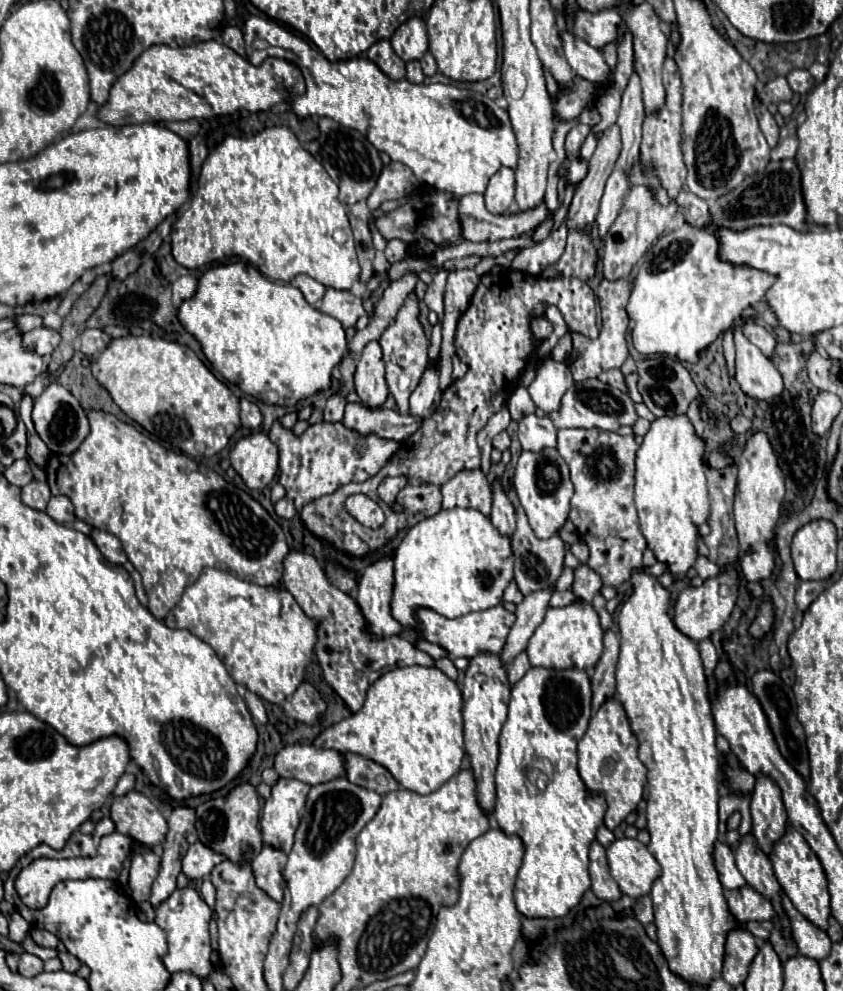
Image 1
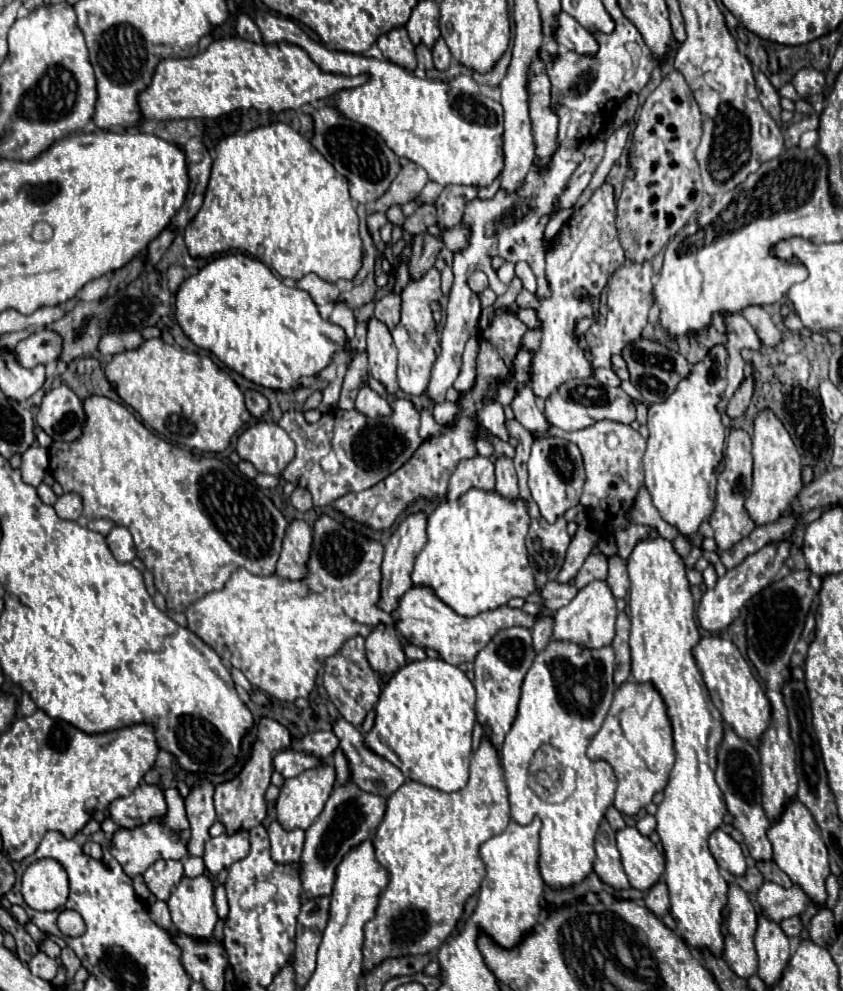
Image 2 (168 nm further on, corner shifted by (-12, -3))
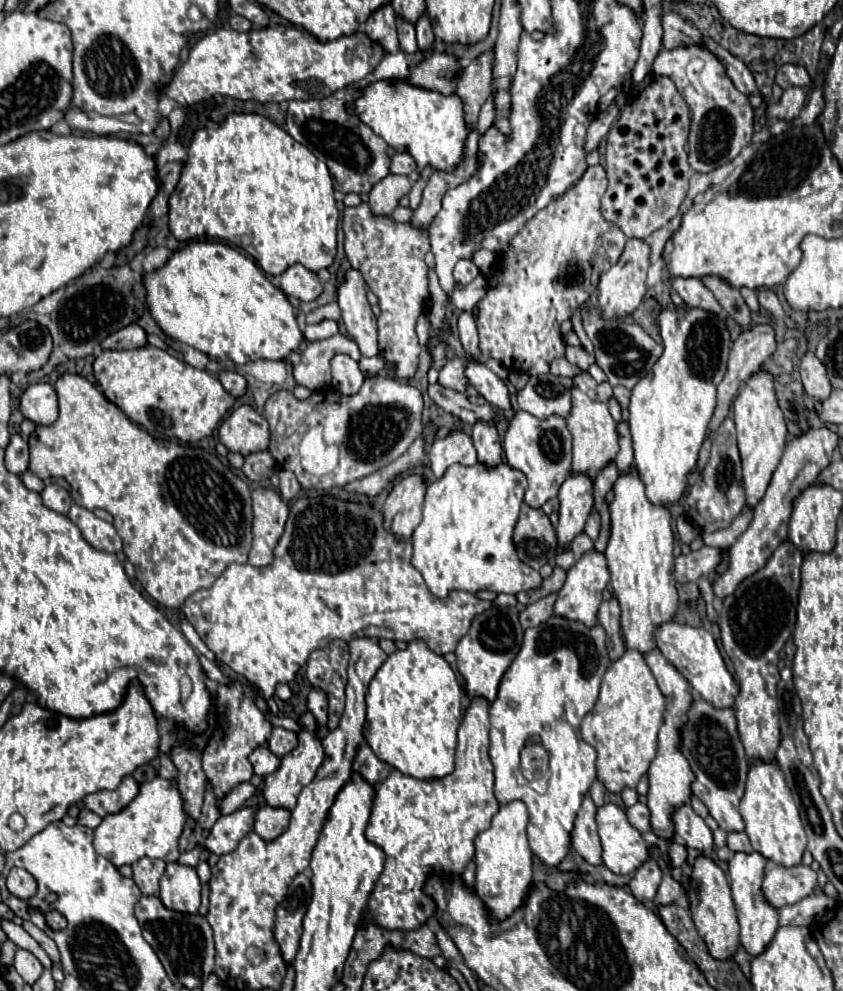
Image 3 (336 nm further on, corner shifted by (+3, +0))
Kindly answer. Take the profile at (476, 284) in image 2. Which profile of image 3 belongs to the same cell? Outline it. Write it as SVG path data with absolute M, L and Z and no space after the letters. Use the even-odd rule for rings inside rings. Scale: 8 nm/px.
M463 258L461 262L457 262L457 266L455 266L455 270L453 270L455 282L457 282L459 286L469 284L477 274L479 274L479 268L477 268L471 260L465 260L465 258Z

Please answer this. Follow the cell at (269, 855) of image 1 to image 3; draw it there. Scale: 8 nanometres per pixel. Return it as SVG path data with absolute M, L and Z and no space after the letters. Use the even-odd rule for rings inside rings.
M263 806L257 816L255 816L255 826L253 830L263 838L263 840L275 840L279 834L283 834L289 826L289 810L273 808L273 806Z

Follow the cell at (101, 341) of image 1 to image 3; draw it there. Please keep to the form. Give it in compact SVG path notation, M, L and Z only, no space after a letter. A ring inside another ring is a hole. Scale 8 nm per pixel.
M129 324L101 342L101 348L105 350L133 350L141 346L147 346L147 332L137 324Z

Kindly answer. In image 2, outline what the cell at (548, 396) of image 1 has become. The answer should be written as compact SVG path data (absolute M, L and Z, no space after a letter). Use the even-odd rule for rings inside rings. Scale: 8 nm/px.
M604 183L592 199L564 223L560 233L556 235L552 247L546 251L546 277L552 289L550 299L538 299L534 293L526 289L516 297L518 307L534 307L542 321L540 329L530 329L522 339L522 349L536 351L532 361L532 391L536 397L548 399L560 385L574 377L590 377L592 367L584 357L584 351L578 347L574 327L582 317L590 317L598 311L600 291L606 287L610 277L610 269L620 267L624 263L624 251L618 243L618 233L614 225L614 189ZM584 287L590 293L590 299L576 299L574 291Z

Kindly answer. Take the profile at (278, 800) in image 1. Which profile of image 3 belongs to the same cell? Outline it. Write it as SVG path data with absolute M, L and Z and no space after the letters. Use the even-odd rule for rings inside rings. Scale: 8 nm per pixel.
M307 710L307 712L303 712L303 714L299 716L297 722L299 722L299 726L301 726L301 730L297 732L297 740L299 740L297 748L291 750L289 754L285 754L285 756L281 758L281 766L279 766L273 774L269 774L269 776L265 778L263 794L265 794L267 804L269 804L269 806L275 806L275 808L293 810L295 804L297 804L299 792L303 790L303 786L307 786L307 784L315 778L315 772L317 772L317 768L321 766L321 762L323 762L323 758L325 758L323 746L321 746L321 738L317 738L317 734L319 734L319 724L317 724L315 716Z

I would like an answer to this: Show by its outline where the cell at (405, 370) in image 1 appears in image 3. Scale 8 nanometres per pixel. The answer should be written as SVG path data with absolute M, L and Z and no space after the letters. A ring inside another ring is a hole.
M367 202L343 212L345 252L353 268L357 268L369 290L379 298L381 314L377 318L379 350L397 366L399 378L411 378L417 368L421 346L415 336L415 322L429 300L429 280L425 254L429 250L429 234L425 228L417 228L411 222L399 224L391 216L375 216Z

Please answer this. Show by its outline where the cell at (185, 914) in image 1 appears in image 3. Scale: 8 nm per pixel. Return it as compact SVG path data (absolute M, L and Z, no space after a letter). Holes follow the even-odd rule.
M169 862L161 878L161 900L171 910L195 914L201 906L201 882L195 868Z

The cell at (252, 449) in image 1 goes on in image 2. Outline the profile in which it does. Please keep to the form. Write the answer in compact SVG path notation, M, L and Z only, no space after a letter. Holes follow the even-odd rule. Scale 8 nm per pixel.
M256 423L248 427L236 445L236 453L242 461L250 461L258 473L280 477L288 461L292 461L294 441L276 423Z

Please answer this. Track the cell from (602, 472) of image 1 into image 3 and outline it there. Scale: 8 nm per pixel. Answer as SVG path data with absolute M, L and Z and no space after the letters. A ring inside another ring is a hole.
M581 372L573 376L573 390L571 390L573 406L567 418L567 426L573 434L573 470L583 472L591 478L595 478L595 474L619 452L619 436L615 428L617 424L611 418L607 404L597 400L595 390L597 390L597 382L591 378L589 372Z

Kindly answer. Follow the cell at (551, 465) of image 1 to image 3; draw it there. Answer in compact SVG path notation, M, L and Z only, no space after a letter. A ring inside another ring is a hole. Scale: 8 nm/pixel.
M515 412L509 420L503 452L507 462L513 468L519 468L529 482L525 492L525 502L531 508L541 508L549 498L555 498L559 486L565 482L571 468L571 432L567 430L567 422L561 416L549 416L545 420L533 418L529 412Z

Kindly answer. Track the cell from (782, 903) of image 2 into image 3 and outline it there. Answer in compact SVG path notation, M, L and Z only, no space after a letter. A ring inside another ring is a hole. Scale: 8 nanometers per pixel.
M769 864L763 880L763 896L775 908L795 904L817 888L817 872L811 866L797 864L791 868Z

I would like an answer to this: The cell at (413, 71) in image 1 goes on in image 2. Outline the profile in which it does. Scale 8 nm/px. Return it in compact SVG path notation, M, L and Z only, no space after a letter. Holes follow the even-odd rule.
M418 45L416 47L416 59L418 59L418 69L422 69L422 71L434 69L434 65L432 65L432 53L430 53L428 47Z

